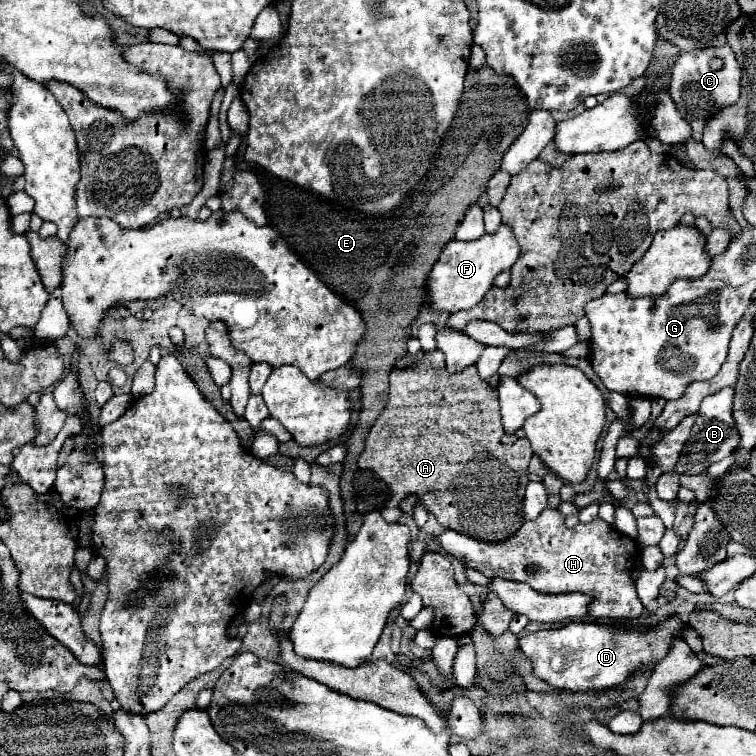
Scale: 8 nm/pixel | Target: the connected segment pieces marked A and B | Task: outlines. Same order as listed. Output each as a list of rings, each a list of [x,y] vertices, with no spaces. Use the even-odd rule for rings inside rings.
[[[433,350],[417,360],[417,364],[403,370],[393,370],[389,402],[369,430],[365,450],[359,458],[359,468],[377,472],[391,488],[391,500],[381,512],[387,522],[395,522],[399,518],[401,500],[407,496],[417,496],[419,504],[425,506],[429,514],[437,516],[443,528],[473,536],[481,542],[503,542],[521,528],[521,522],[525,522],[525,516],[519,508],[523,506],[525,486],[529,484],[527,466],[533,454],[526,437],[503,446],[503,434],[497,390],[479,378],[475,366],[449,376],[441,350]]]
[[[723,388],[723,390],[707,396],[701,402],[697,420],[695,420],[695,424],[691,428],[689,440],[685,444],[685,450],[681,452],[681,458],[679,458],[677,466],[673,468],[673,472],[663,474],[659,478],[659,482],[657,482],[657,494],[659,494],[661,500],[677,498],[681,474],[689,474],[689,476],[703,474],[713,462],[719,462],[719,460],[727,458],[729,454],[733,454],[733,446],[739,444],[739,434],[737,434],[735,420],[733,420],[733,414],[731,414],[731,402],[733,402],[733,388]]]

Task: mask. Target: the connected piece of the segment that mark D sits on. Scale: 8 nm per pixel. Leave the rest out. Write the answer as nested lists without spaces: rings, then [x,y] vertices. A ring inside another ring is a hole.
[[[675,618],[649,628],[645,634],[637,628],[607,626],[597,622],[569,622],[563,628],[541,630],[519,641],[519,648],[533,662],[535,674],[547,684],[565,692],[597,692],[623,684],[637,666],[655,664],[671,648],[673,638],[687,626]]]

